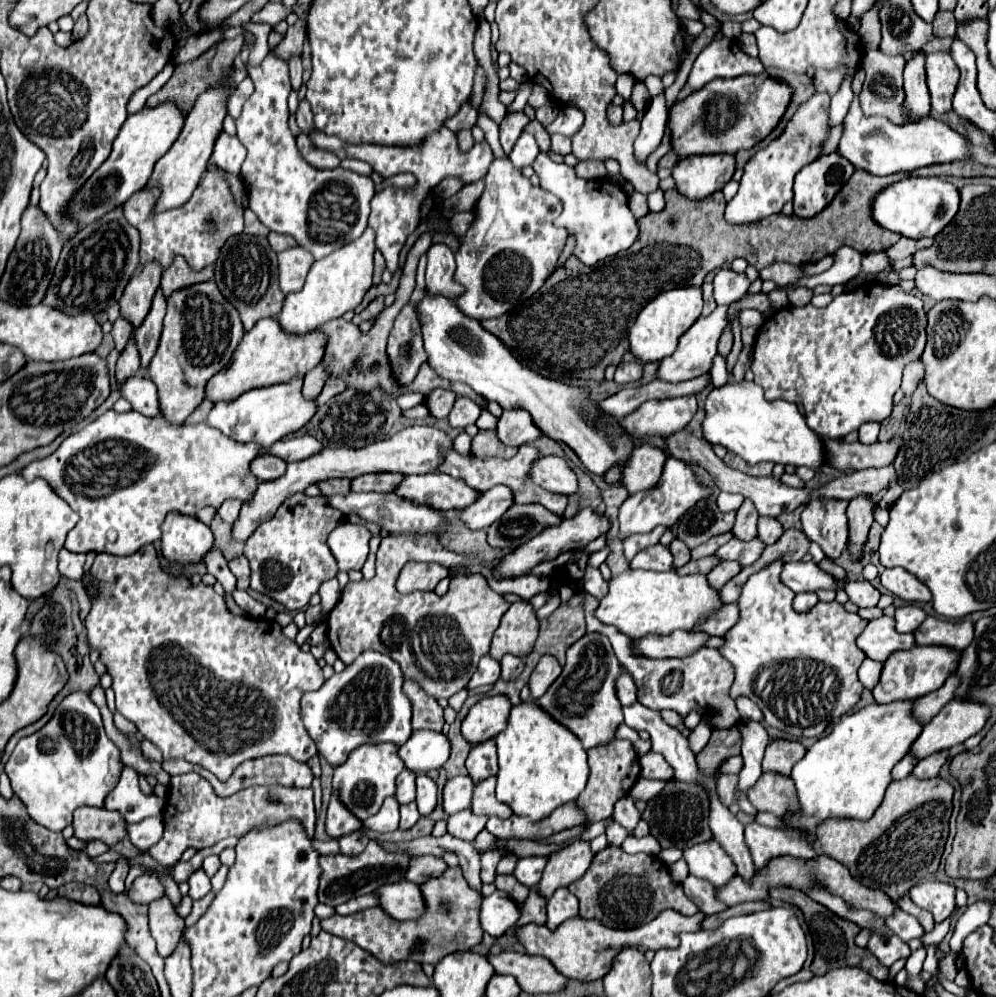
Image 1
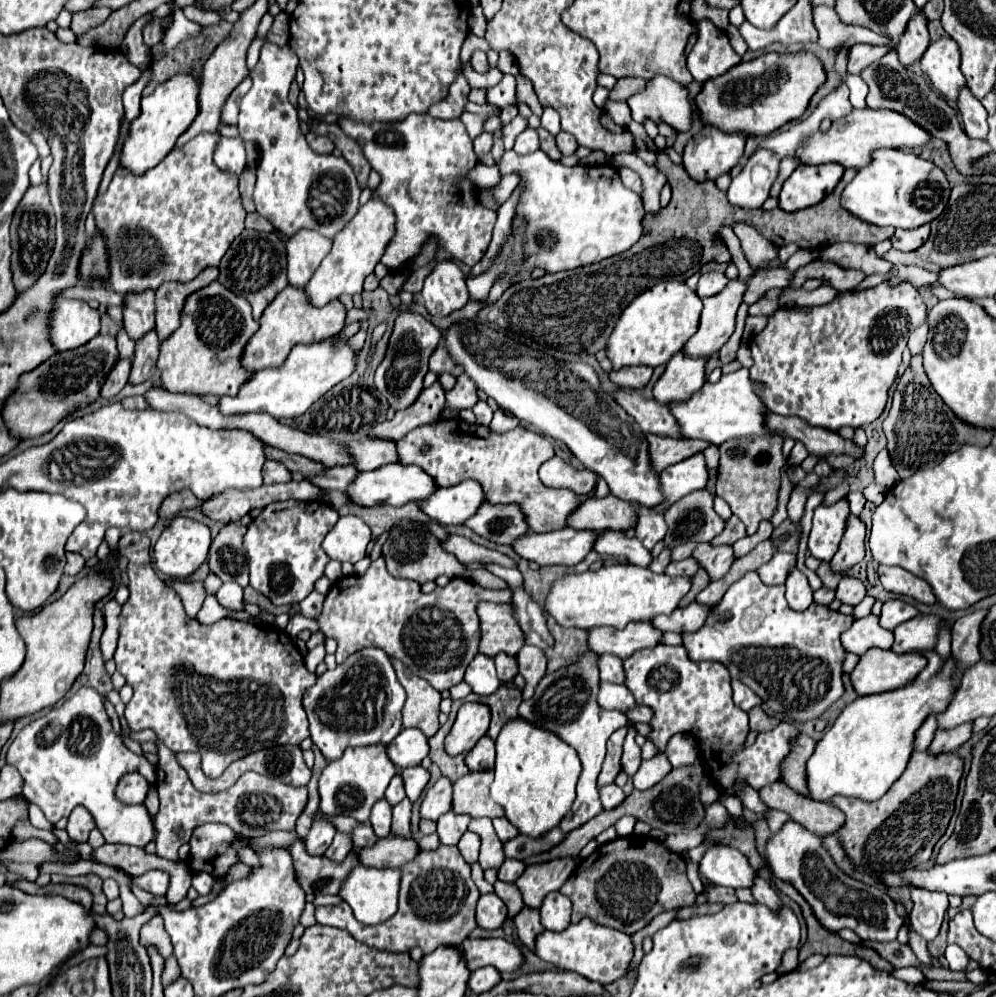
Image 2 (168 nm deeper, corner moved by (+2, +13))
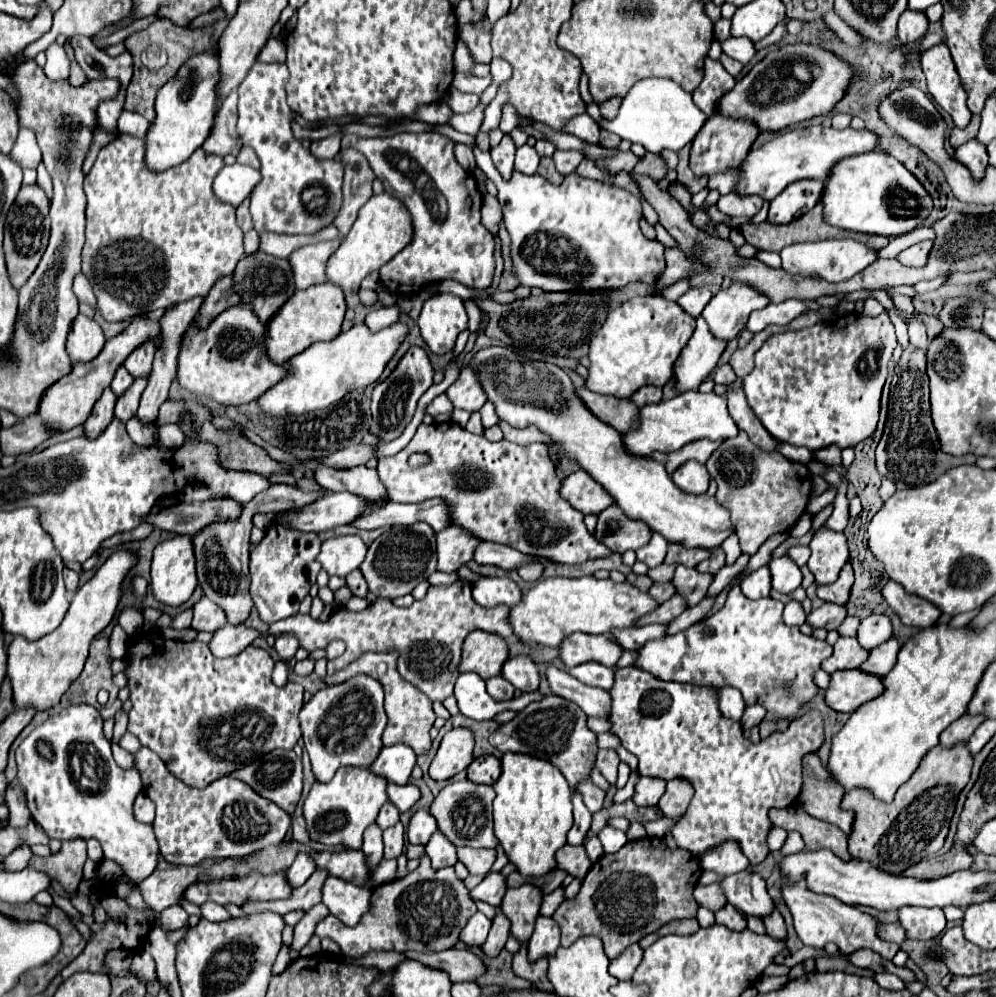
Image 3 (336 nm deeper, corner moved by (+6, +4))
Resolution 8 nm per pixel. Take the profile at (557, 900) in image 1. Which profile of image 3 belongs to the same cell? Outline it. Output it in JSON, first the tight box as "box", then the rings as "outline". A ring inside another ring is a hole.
{"box":[528,917,560,961],"outline":[[[538,917],[534,935],[528,941],[528,959],[538,961],[542,957],[552,957],[560,947],[560,929],[550,917]]]}

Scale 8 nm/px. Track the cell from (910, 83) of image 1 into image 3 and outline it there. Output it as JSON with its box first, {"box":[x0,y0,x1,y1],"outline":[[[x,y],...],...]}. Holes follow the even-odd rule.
{"box":[898,9,928,43],"outline":[[[906,9],[898,21],[898,39],[902,43],[916,43],[926,35],[928,17],[924,11]]]}

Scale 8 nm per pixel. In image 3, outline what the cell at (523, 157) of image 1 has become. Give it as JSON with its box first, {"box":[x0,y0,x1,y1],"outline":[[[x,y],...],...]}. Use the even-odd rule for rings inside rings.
{"box":[514,145,538,175],"outline":[[[522,145],[518,151],[516,151],[516,161],[514,161],[514,171],[520,171],[524,175],[534,175],[538,171],[538,153],[534,147],[530,145]]]}

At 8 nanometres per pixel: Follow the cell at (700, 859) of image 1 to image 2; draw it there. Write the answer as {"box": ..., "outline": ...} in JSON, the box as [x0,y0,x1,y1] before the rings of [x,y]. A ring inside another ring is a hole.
{"box":[700,844,756,888],"outline":[[[712,844],[700,860],[700,874],[720,886],[750,888],[756,870],[748,864],[746,856],[736,848]]]}

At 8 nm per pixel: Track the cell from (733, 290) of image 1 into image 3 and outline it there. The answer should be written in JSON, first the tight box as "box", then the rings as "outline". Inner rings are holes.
{"box":[676,287,712,317],"outline":[[[692,287],[692,289],[688,289],[676,303],[688,313],[688,315],[692,315],[692,317],[698,317],[700,313],[702,313],[702,309],[704,309],[704,305],[710,301],[710,297],[712,297],[712,293],[708,291],[708,289],[698,289],[698,287]]]}

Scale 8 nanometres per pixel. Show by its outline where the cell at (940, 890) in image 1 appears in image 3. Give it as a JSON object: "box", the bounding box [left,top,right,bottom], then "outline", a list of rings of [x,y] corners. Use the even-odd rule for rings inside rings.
{"box":[898,907,946,939],"outline":[[[902,907],[898,909],[898,921],[906,929],[908,939],[936,939],[944,927],[946,917],[940,907]]]}

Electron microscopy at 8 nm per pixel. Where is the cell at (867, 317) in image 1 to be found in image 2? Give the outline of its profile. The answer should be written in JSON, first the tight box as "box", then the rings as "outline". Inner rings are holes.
{"box":[750,282,926,432],"outline":[[[882,282],[880,286],[866,290],[838,292],[836,298],[824,306],[778,308],[768,318],[766,328],[752,338],[750,350],[754,366],[750,374],[766,384],[762,396],[768,410],[774,414],[800,416],[812,426],[822,426],[834,432],[842,426],[868,426],[882,414],[888,390],[898,376],[908,336],[924,324],[924,320],[926,304],[918,290],[908,282],[896,286]]]}

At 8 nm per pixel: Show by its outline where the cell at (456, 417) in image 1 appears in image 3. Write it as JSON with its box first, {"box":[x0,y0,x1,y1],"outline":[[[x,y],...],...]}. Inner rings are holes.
{"box":[446,365,488,413],"outline":[[[466,365],[460,371],[458,381],[450,385],[446,395],[450,397],[450,401],[456,409],[464,409],[464,411],[470,411],[470,413],[478,411],[488,399],[482,385],[480,385],[480,381],[478,381],[476,371],[470,365]]]}

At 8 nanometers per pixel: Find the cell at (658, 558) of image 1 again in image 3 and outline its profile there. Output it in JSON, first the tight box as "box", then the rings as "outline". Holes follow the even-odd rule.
{"box":[378,423,612,565],"outline":[[[432,423],[432,425],[420,425],[412,441],[406,449],[402,449],[394,457],[384,457],[378,461],[378,475],[380,481],[388,489],[390,501],[398,503],[420,503],[422,499],[394,499],[394,497],[440,497],[444,503],[448,503],[452,525],[458,525],[466,533],[474,535],[480,541],[492,541],[508,545],[524,555],[540,557],[554,561],[558,565],[576,565],[586,559],[606,557],[612,555],[608,547],[604,547],[600,541],[596,541],[584,527],[584,515],[576,511],[566,499],[560,495],[560,479],[556,475],[554,463],[548,457],[548,447],[544,443],[532,443],[532,445],[516,445],[506,439],[492,443],[482,435],[472,435],[464,431],[458,423]],[[412,453],[426,453],[430,461],[420,467],[410,467],[408,457]]]}

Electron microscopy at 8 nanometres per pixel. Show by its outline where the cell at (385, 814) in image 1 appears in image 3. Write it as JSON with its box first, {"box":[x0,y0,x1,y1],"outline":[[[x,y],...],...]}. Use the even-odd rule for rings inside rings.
{"box":[362,823,382,871],"outline":[[[376,823],[364,831],[362,853],[364,861],[368,863],[368,871],[374,871],[382,861],[382,829]]]}

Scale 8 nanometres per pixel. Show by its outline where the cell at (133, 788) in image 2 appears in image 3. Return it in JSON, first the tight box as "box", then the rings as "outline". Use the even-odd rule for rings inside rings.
{"box":[134,793,154,823],"outline":[[[140,793],[136,797],[136,803],[134,803],[134,815],[140,823],[152,823],[154,819],[154,803],[144,795]]]}

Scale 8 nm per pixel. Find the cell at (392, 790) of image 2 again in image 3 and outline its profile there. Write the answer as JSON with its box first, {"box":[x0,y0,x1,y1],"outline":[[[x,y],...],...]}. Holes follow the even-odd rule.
{"box":[376,803,400,829],"outline":[[[384,803],[384,807],[380,809],[380,815],[378,815],[376,823],[378,823],[380,829],[388,829],[388,827],[392,827],[392,825],[398,823],[398,817],[400,817],[400,813],[396,811],[396,807],[392,803]]]}

